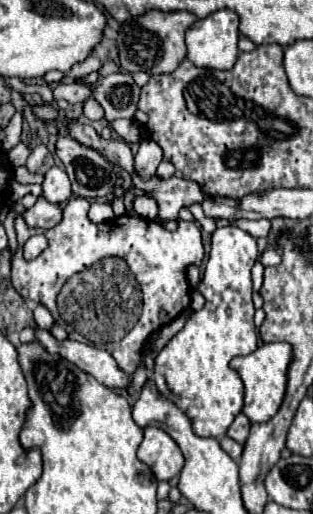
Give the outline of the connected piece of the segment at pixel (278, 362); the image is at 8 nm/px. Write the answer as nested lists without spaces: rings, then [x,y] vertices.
[[[277,341],[277,343],[261,343],[253,353],[245,355],[245,357],[235,357],[229,365],[231,369],[235,369],[245,385],[245,407],[243,413],[249,417],[249,421],[253,423],[265,423],[267,419],[271,419],[281,403],[283,403],[283,395],[285,395],[285,387],[287,387],[287,367],[291,363],[291,345]]]

